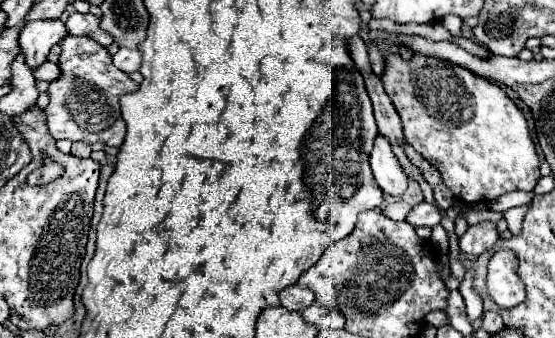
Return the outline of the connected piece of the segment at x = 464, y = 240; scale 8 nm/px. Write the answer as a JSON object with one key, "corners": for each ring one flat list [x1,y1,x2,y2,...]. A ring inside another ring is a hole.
{"corners":[[479,222,467,228,467,232,459,240,459,248,465,254,479,256,489,250,499,240,499,232,493,222]]}

